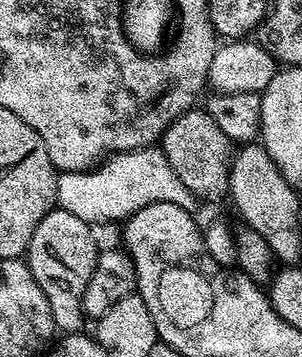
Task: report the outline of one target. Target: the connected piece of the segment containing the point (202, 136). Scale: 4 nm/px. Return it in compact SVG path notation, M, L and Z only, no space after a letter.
M193 109L181 113L165 129L162 150L166 161L170 161L170 169L178 173L178 181L182 181L182 185L186 185L186 189L190 189L197 200L220 203L229 198L234 144L226 137L226 133L222 133L222 129L218 129L214 117L210 117L207 110Z

